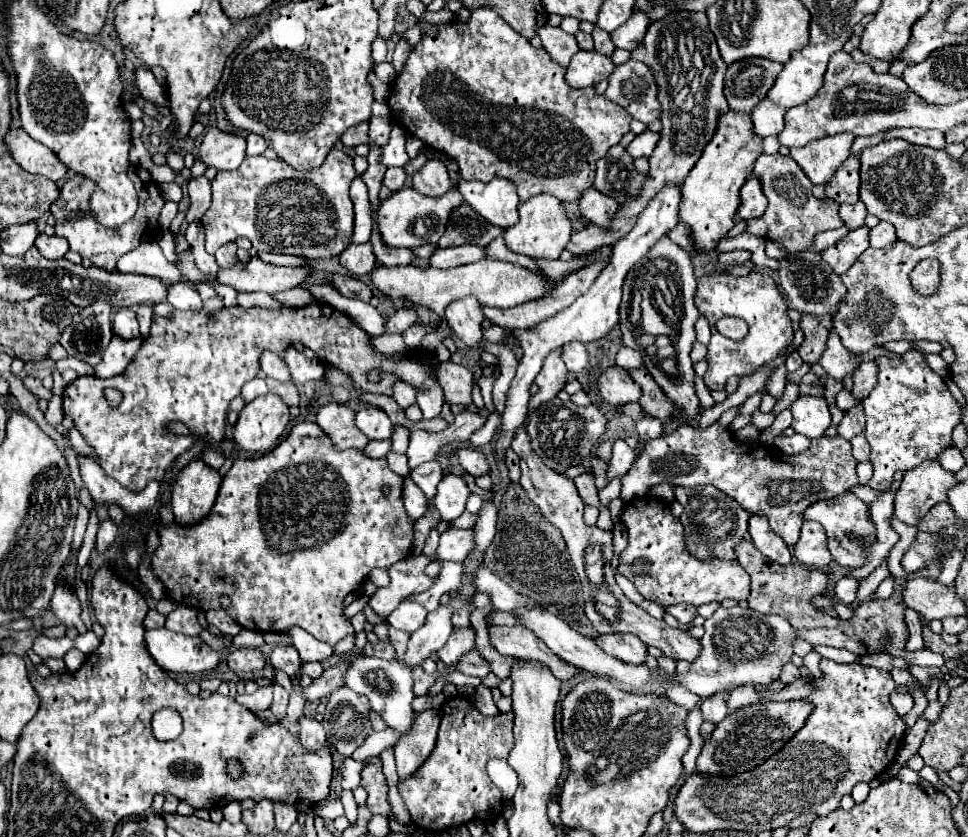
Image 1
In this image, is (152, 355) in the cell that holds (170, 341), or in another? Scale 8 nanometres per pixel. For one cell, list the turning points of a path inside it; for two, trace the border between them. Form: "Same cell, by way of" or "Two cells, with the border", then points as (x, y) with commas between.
Same cell, by way of (163, 353)

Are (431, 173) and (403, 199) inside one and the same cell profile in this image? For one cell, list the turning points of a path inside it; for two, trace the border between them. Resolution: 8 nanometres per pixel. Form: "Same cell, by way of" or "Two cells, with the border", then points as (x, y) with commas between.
Two cells, with the border (409, 185), (414, 187), (414, 190), (417, 190), (420, 194), (430, 198), (439, 198), (457, 189)

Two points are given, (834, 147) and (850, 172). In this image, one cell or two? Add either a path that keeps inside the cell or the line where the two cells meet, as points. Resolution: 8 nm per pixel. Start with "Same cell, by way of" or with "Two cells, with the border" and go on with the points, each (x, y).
Two cells, with the border (825, 185), (834, 177), (836, 170), (842, 165), (842, 162), (851, 155)

